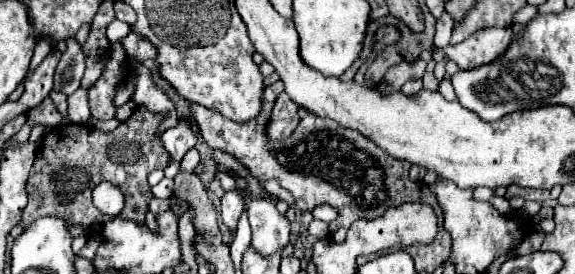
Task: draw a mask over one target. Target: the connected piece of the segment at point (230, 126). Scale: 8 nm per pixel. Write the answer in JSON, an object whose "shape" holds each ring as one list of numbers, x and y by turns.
{"shape":[[282,81,266,87,262,115,246,123,230,121,218,115,218,111,210,111,202,105,192,105,192,115,200,127,204,141,212,149,220,149,236,157,238,163,242,163,260,183,278,179,280,187,294,197,294,205,300,211,312,211,324,203,336,207,338,217,330,223,330,237,336,243,344,241,344,229,348,229,350,223,360,217,360,213,366,213,368,207,392,207,408,201,422,201,434,207,438,217,442,215,436,197,428,191,426,183,410,181,410,163,386,155,360,131,340,127,332,119,322,119,320,115,314,115,312,111,300,107,300,123,294,129,294,135,290,135,290,139,286,141,270,141,270,137,266,135,266,127,270,123,270,111,274,107,274,101,282,91]]}

